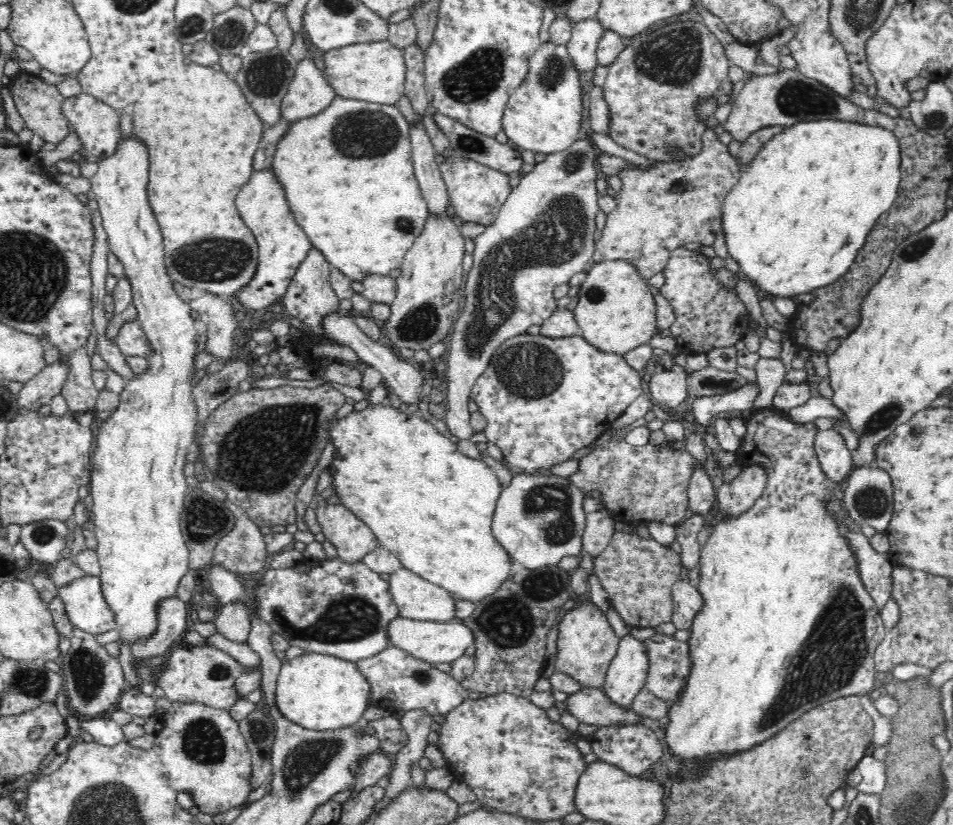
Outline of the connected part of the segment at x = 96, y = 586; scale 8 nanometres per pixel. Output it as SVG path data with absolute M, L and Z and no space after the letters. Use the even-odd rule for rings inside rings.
M84 575L57 589L57 598L65 604L70 622L80 630L96 636L117 628L115 613L104 598L101 580Z

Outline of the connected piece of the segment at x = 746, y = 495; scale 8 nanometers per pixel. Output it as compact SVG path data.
M742 465L740 476L732 484L717 486L718 520L732 518L732 514L746 513L754 501L762 496L766 486L767 473L759 465Z

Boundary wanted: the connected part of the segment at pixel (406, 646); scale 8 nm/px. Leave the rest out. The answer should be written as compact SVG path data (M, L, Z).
M400 616L390 622L386 628L386 635L389 638L390 646L401 648L414 659L426 660L428 663L451 664L461 656L475 650L473 632L456 616L443 622L412 620Z

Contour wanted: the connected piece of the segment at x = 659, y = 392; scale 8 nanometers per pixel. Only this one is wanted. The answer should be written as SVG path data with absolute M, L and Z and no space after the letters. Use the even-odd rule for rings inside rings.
M668 366L661 373L655 373L650 380L653 402L668 410L686 402L689 396L687 379L685 373L676 373Z

